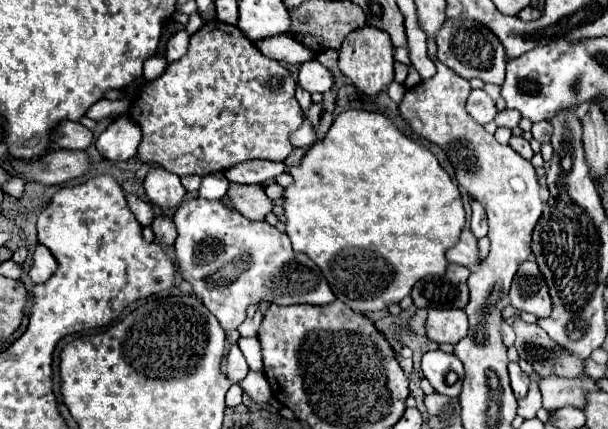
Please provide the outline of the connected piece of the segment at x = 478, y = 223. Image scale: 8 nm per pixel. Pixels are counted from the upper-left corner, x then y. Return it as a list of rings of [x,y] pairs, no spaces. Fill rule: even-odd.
[[[472,200],[472,220],[470,220],[470,230],[472,230],[472,234],[476,236],[476,240],[484,238],[484,236],[486,236],[486,232],[488,232],[484,208],[482,208],[476,200]]]

